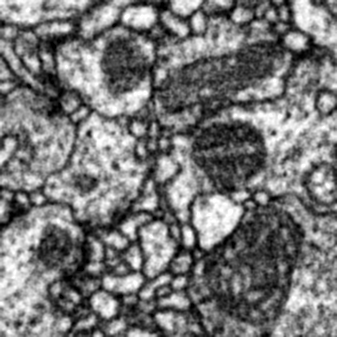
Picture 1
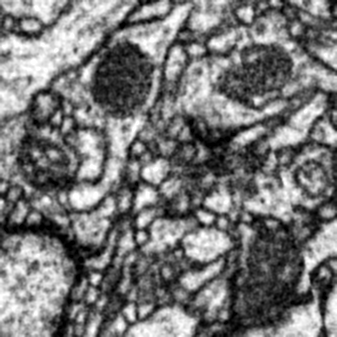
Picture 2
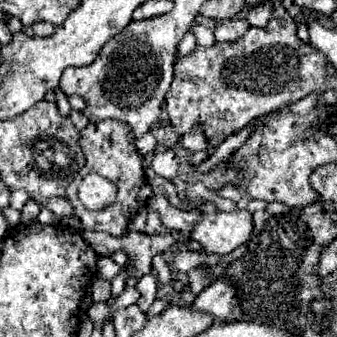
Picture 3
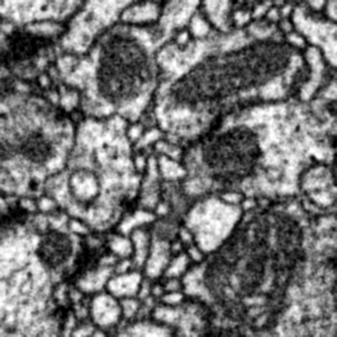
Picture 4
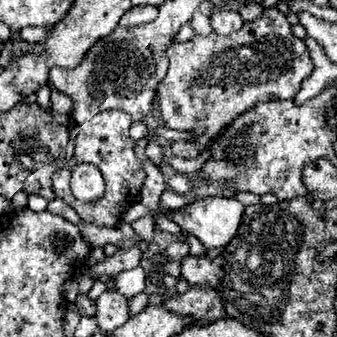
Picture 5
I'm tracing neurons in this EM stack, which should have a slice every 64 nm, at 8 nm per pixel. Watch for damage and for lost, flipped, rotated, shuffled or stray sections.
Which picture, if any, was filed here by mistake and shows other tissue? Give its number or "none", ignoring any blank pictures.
none

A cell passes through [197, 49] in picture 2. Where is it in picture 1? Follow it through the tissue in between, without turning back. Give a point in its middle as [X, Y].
[198, 22]

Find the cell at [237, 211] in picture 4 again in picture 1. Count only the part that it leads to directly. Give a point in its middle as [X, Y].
[216, 216]

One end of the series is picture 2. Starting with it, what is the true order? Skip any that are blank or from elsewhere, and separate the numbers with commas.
2, 3, 5, 4, 1

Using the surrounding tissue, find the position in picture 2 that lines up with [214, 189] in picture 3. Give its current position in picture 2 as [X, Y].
[202, 196]

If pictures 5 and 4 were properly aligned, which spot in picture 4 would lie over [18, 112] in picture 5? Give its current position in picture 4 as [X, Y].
[23, 106]

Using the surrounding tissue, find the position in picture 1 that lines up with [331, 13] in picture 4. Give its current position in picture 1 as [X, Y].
[331, 13]

